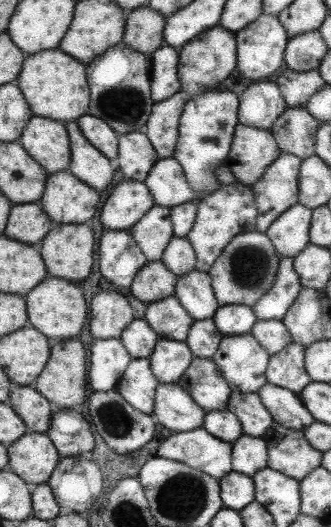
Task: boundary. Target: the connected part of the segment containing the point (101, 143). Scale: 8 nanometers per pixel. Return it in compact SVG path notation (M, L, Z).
M89 114L76 119L77 127L83 137L109 160L114 161L118 155L118 141L115 133L104 121Z

